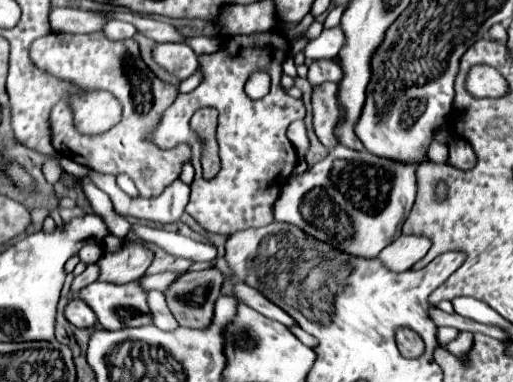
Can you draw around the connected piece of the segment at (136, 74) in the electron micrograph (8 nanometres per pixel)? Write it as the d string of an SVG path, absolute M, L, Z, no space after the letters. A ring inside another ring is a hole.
M101 31L89 35L49 33L31 43L29 57L41 71L47 71L57 79L71 81L79 89L105 89L113 93L123 107L121 121L115 127L99 135L83 135L75 129L69 101L59 101L57 107L51 109L49 121L53 147L65 157L93 171L129 175L135 181L141 197L161 195L163 189L181 175L181 167L191 161L191 147L187 143L177 145L173 151L161 151L143 137L149 127L153 127L161 119L161 113L175 101L179 91L173 85L159 81L149 71L139 55L139 45L135 43L135 39L111 41Z

